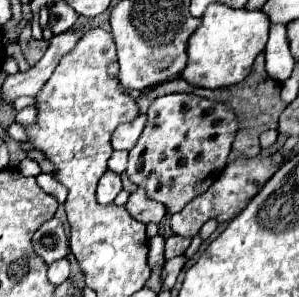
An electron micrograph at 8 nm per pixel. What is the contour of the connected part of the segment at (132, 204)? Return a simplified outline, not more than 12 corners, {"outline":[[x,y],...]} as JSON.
{"outline":[[141,188],[125,208],[137,222],[161,222],[165,206]]}

